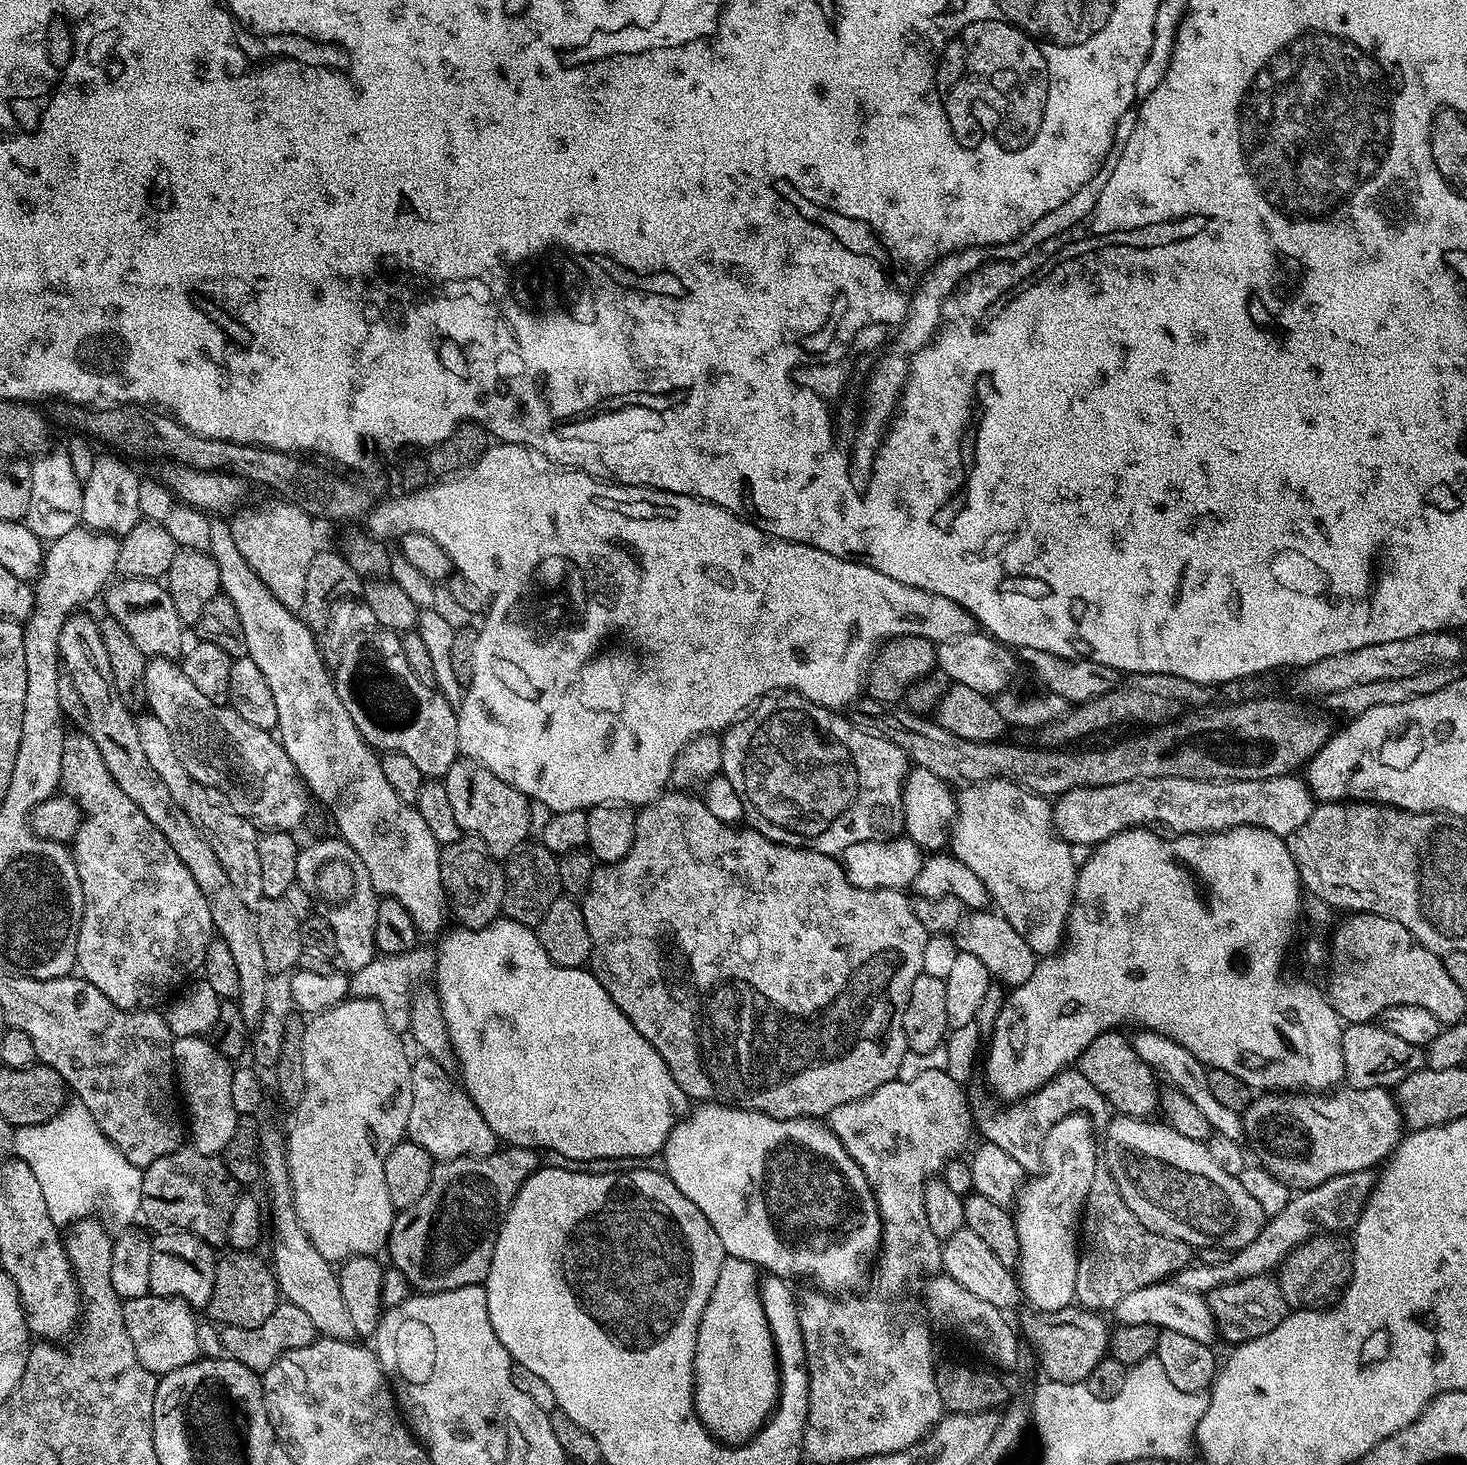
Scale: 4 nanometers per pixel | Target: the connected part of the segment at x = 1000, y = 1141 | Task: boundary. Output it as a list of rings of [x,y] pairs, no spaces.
[[[1065,1070],[1059,1072],[1052,1080],[1046,1081],[1036,1092],[1030,1093],[1023,1100],[1009,1103],[1005,1112],[996,1112],[993,1116],[988,1116],[984,1121],[979,1121],[978,1128],[984,1131],[983,1139],[994,1146],[1002,1146],[1014,1162],[1024,1169],[1024,1159],[1029,1154],[1028,1131],[1032,1124],[1044,1124],[1051,1126],[1059,1122],[1062,1118],[1072,1115],[1073,1112],[1083,1112],[1085,1116],[1093,1121],[1107,1121],[1110,1116],[1110,1108],[1104,1096],[1094,1088],[1083,1077],[1079,1070]]]

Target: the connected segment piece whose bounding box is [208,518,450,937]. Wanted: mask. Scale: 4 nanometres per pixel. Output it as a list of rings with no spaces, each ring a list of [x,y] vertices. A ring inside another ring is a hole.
[[[223,519],[212,520],[210,526],[210,546],[208,552],[212,561],[218,566],[220,586],[223,595],[234,602],[234,610],[238,610],[238,618],[242,618],[242,634],[246,634],[247,655],[262,670],[266,683],[270,686],[270,694],[274,694],[274,706],[278,706],[278,739],[290,762],[296,768],[305,789],[312,792],[328,807],[332,820],[336,823],[339,839],[348,845],[362,858],[362,866],[370,874],[372,888],[381,897],[397,900],[406,914],[412,919],[417,933],[435,937],[445,927],[444,919],[449,919],[450,909],[448,898],[442,886],[440,873],[440,850],[442,845],[436,841],[434,834],[418,814],[415,804],[402,802],[398,794],[386,782],[386,774],[382,774],[380,756],[371,744],[367,744],[354,726],[354,718],[342,706],[342,698],[338,698],[333,673],[325,663],[321,645],[311,628],[297,615],[289,614],[268,592],[268,588],[260,581],[258,574],[250,570],[246,558],[242,558],[238,546],[234,546],[231,527],[224,524]]]

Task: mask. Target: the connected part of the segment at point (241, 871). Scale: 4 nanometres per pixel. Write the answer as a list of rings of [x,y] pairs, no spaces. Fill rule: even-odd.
[[[193,783],[189,787],[186,811],[196,823],[197,830],[204,835],[206,842],[214,850],[214,854],[218,854],[218,862],[222,862],[222,870],[226,870],[230,886],[238,890],[238,898],[242,898],[242,902],[246,902],[248,908],[256,909],[261,900],[265,899],[262,894],[262,866],[258,862],[256,845],[257,825],[229,808],[212,789],[198,783]]]

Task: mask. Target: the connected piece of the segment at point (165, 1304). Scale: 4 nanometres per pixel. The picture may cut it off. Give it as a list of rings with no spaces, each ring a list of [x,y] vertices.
[[[155,1294],[127,1301],[126,1306],[131,1313],[140,1312],[139,1321],[129,1325],[128,1333],[132,1347],[136,1349],[136,1357],[140,1359],[142,1366],[146,1366],[146,1370],[157,1374],[173,1372],[183,1364],[193,1363],[201,1355],[200,1340],[196,1337],[196,1322],[187,1307]]]

